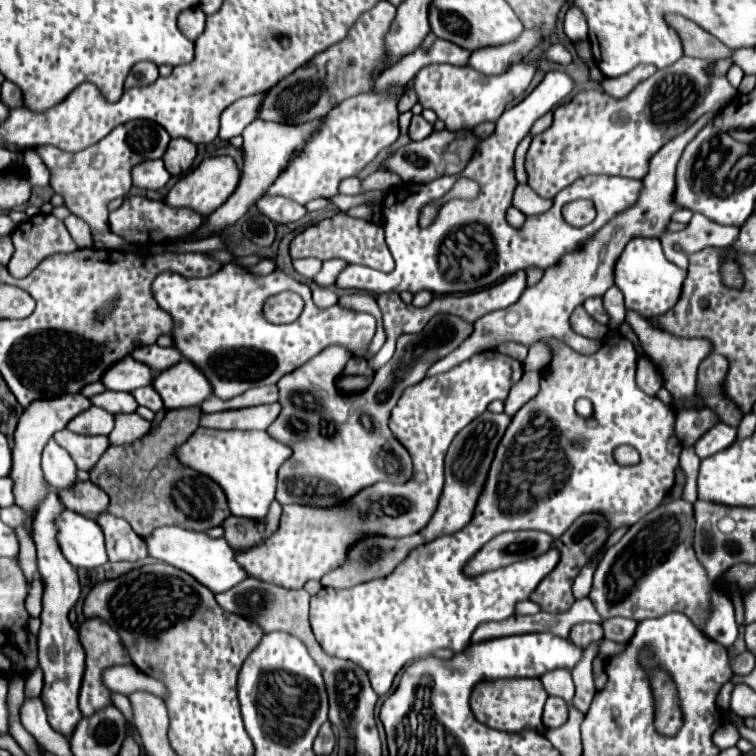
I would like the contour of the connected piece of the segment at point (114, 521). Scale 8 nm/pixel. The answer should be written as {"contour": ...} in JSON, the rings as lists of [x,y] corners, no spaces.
{"contour":[[[102,512],[96,516],[96,524],[104,532],[106,554],[110,562],[120,562],[120,560],[134,562],[148,556],[144,540],[130,528],[130,524],[124,522],[124,518],[116,518],[108,512]]]}

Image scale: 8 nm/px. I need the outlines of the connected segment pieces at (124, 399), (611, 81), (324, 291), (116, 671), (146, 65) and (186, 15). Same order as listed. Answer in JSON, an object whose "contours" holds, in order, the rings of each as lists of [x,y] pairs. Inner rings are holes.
{"contours":[[[[106,390],[102,394],[96,394],[90,398],[90,402],[98,408],[104,408],[106,412],[112,412],[112,414],[120,414],[120,412],[134,412],[138,408],[134,396],[130,392],[112,392],[112,390]]],[[[640,64],[636,66],[632,72],[624,74],[624,76],[618,76],[618,78],[602,78],[602,88],[604,92],[608,92],[610,96],[616,96],[616,98],[622,98],[626,96],[636,84],[640,84],[644,78],[650,78],[652,74],[656,72],[656,68],[652,64]]],[[[316,286],[312,290],[312,296],[314,296],[314,304],[318,308],[330,308],[330,306],[334,306],[338,302],[338,294],[332,288],[320,288],[320,286]]],[[[112,666],[104,672],[104,684],[118,694],[130,696],[132,692],[150,692],[158,698],[168,696],[168,690],[164,688],[164,684],[160,684],[160,680],[146,676],[144,672],[140,672],[136,666]]],[[[138,62],[132,66],[128,78],[126,78],[126,88],[134,88],[134,86],[148,86],[152,82],[156,82],[158,78],[158,66],[152,62]]],[[[198,6],[188,8],[188,10],[180,12],[180,16],[178,16],[180,32],[184,32],[184,36],[194,42],[204,32],[204,20],[206,20],[206,16]]]]}

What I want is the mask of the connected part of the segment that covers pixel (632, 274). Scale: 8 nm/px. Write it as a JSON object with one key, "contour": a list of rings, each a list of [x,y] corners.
{"contour":[[[634,238],[616,262],[616,286],[622,290],[626,308],[638,312],[644,318],[666,314],[680,298],[686,270],[670,264],[662,252],[658,238]]]}

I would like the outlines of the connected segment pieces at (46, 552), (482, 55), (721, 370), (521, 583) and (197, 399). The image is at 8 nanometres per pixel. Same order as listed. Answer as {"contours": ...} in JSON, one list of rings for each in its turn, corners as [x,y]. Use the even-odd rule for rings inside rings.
{"contours":[[[[52,490],[48,498],[42,502],[38,514],[34,516],[32,540],[38,550],[38,572],[44,580],[44,600],[42,600],[44,608],[40,614],[42,626],[38,634],[38,658],[40,658],[40,668],[44,672],[44,690],[40,700],[44,702],[50,726],[56,732],[64,734],[66,738],[70,738],[72,730],[82,720],[82,714],[78,708],[78,692],[84,676],[84,648],[78,640],[78,632],[72,628],[68,620],[68,612],[72,610],[72,606],[80,596],[80,582],[78,582],[76,570],[68,564],[68,560],[64,560],[56,544],[54,520],[62,510],[64,506],[60,504],[58,494]]],[[[526,30],[516,38],[512,44],[504,46],[490,46],[490,48],[480,48],[470,56],[470,66],[476,68],[478,72],[484,74],[502,74],[506,72],[512,64],[522,62],[522,58],[538,46],[542,40],[538,30]]],[[[710,354],[702,360],[698,368],[696,394],[704,400],[704,404],[718,412],[720,420],[728,426],[738,426],[744,414],[732,400],[724,394],[724,378],[728,374],[728,360],[718,354]]],[[[542,338],[542,342],[550,348],[552,358],[540,376],[540,392],[516,412],[504,438],[500,440],[488,472],[488,480],[480,492],[480,500],[476,502],[470,524],[466,524],[466,528],[458,530],[456,534],[446,534],[438,540],[414,548],[406,556],[406,560],[398,564],[396,570],[386,578],[364,582],[346,590],[322,588],[316,596],[312,596],[310,624],[316,640],[330,656],[352,660],[354,664],[364,668],[378,696],[390,690],[394,676],[404,664],[426,658],[432,654],[432,650],[438,648],[450,648],[458,654],[470,644],[470,636],[480,622],[504,620],[512,616],[516,602],[526,600],[530,592],[538,586],[538,582],[546,574],[550,574],[560,562],[560,550],[550,548],[542,556],[526,558],[514,562],[512,566],[504,566],[504,572],[500,572],[500,576],[488,576],[486,572],[480,576],[480,580],[468,578],[462,572],[464,564],[490,538],[500,532],[535,529],[548,532],[552,538],[560,538],[578,516],[590,512],[606,514],[608,532],[612,534],[618,528],[630,528],[644,514],[652,512],[674,486],[674,472],[680,458],[680,440],[674,434],[676,410],[670,404],[664,404],[662,400],[644,394],[636,386],[636,350],[632,342],[620,340],[618,346],[602,346],[592,356],[581,355],[556,338]],[[582,397],[590,398],[594,404],[594,412],[588,420],[574,410],[574,402]],[[620,444],[630,444],[640,452],[640,462],[636,466],[624,468],[614,460],[614,448],[618,448]],[[550,448],[560,448],[560,452],[564,454],[556,454]]],[[[180,360],[176,366],[156,374],[152,388],[162,396],[168,410],[200,406],[212,396],[212,386],[208,384],[206,376],[188,360]]]]}

